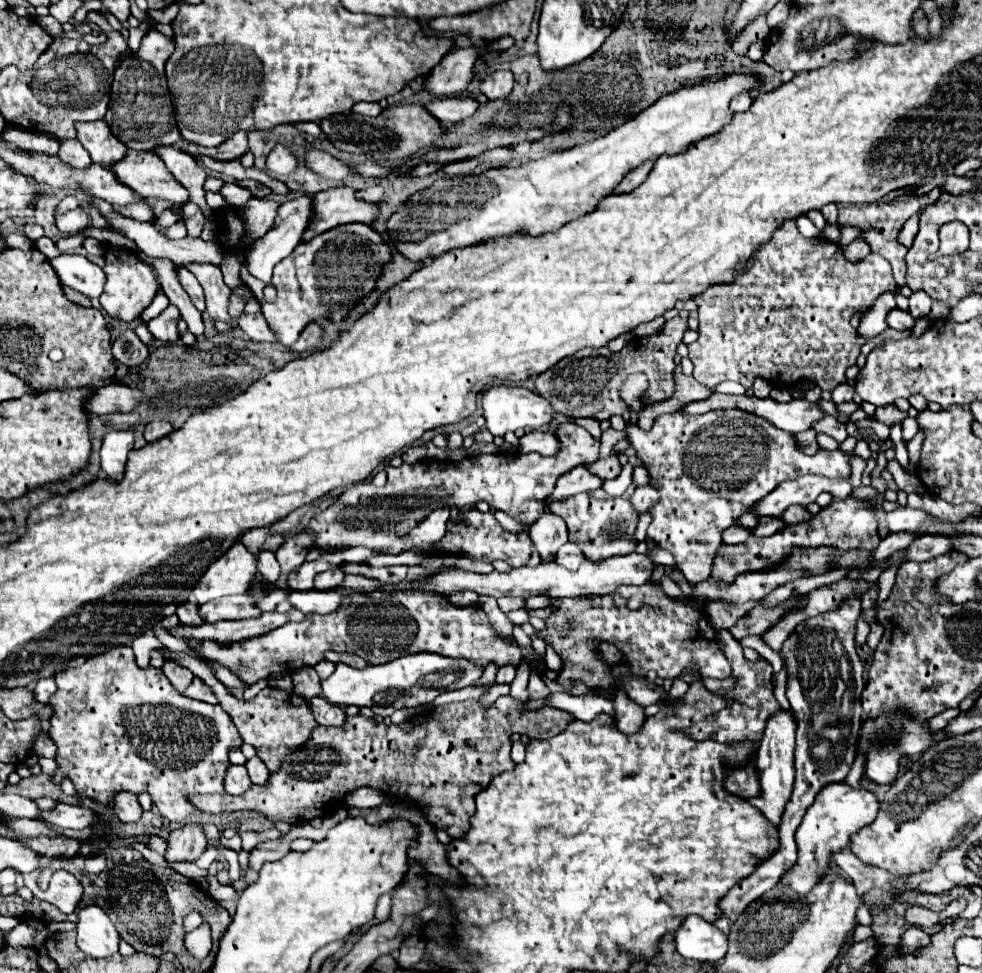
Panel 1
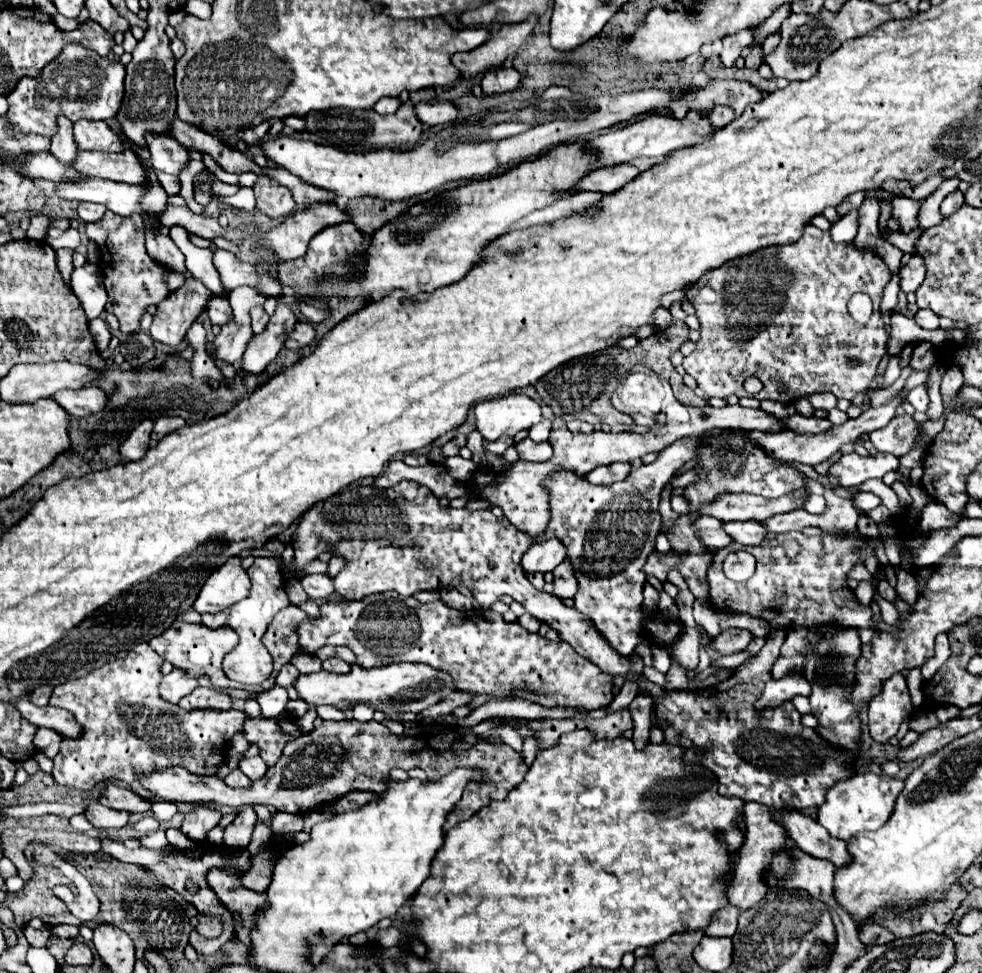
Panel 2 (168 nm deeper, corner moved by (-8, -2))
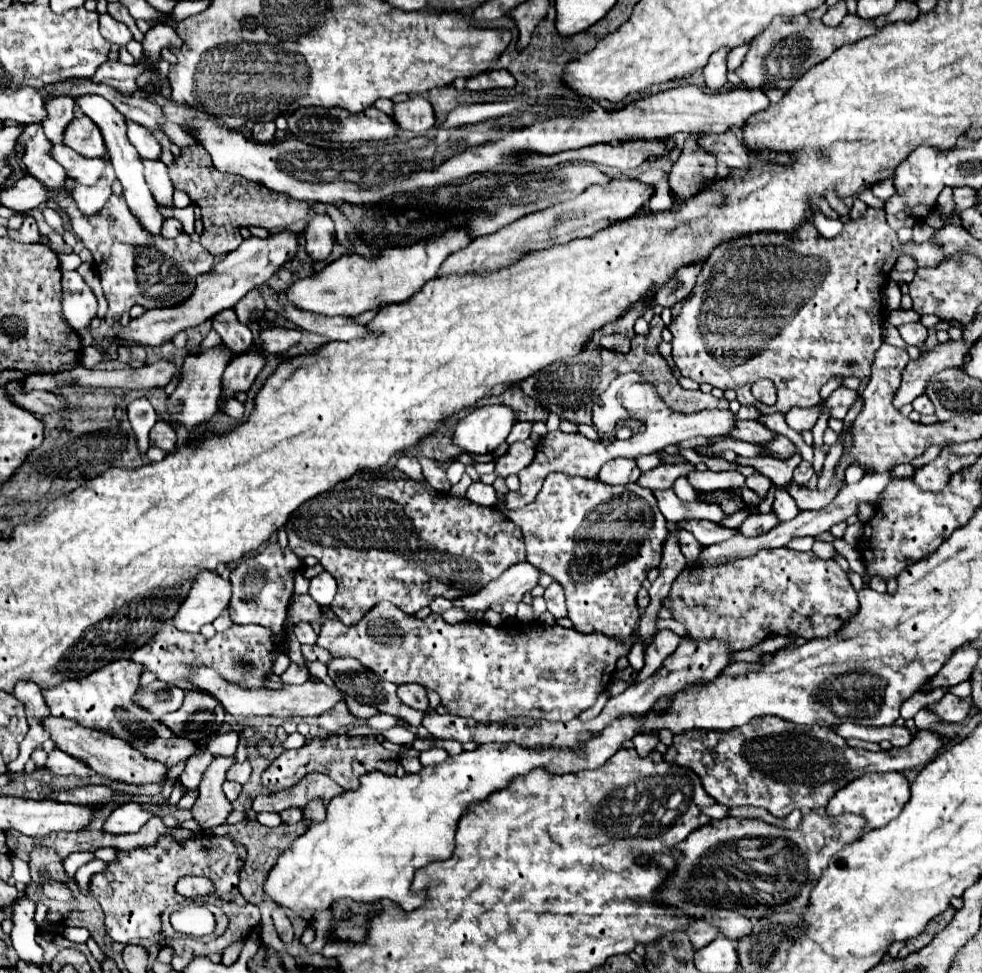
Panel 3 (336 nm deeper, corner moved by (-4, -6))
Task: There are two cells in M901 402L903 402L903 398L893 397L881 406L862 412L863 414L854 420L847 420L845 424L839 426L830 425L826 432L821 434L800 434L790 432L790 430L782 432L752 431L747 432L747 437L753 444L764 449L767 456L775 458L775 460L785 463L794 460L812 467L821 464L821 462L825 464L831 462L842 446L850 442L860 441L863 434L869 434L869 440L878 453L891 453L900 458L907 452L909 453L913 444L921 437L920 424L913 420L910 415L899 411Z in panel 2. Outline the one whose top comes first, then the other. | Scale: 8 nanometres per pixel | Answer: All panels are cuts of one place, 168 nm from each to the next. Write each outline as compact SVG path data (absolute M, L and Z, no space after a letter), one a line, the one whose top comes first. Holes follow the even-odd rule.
M898 396L893 397L887 400L885 404L881 404L881 406L862 412L863 414L860 414L854 420L847 420L845 424L839 426L830 425L826 432L822 432L821 434L800 434L790 432L790 430L782 432L752 431L747 432L747 437L753 444L764 449L767 456L775 458L775 460L784 461L785 463L794 460L814 467L816 464L821 464L821 462L825 464L831 462L842 446L850 442L860 441L863 434L869 434L875 430L884 428L899 413L902 405L901 402L903 402L903 398Z
M899 411L884 428L869 433L869 440L878 453L891 453L900 458L921 437L919 425L910 415Z

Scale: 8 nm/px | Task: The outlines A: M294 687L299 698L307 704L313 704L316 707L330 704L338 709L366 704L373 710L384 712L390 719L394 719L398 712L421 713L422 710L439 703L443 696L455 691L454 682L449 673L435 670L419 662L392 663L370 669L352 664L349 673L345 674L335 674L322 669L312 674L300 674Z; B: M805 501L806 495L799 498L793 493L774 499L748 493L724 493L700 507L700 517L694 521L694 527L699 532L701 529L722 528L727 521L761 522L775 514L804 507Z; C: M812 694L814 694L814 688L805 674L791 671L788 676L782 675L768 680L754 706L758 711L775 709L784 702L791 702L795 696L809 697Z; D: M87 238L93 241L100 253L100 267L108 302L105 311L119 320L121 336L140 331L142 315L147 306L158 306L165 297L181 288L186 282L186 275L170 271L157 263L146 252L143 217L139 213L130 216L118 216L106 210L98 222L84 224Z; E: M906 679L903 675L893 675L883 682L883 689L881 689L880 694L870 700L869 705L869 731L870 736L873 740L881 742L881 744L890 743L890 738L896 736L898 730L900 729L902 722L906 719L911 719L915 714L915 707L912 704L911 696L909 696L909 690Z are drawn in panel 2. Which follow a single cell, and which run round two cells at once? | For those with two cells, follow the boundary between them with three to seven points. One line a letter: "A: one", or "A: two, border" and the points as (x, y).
A: one
B: two, border (700, 516), (711, 515), (718, 517), (724, 522)
C: one
D: one
E: one

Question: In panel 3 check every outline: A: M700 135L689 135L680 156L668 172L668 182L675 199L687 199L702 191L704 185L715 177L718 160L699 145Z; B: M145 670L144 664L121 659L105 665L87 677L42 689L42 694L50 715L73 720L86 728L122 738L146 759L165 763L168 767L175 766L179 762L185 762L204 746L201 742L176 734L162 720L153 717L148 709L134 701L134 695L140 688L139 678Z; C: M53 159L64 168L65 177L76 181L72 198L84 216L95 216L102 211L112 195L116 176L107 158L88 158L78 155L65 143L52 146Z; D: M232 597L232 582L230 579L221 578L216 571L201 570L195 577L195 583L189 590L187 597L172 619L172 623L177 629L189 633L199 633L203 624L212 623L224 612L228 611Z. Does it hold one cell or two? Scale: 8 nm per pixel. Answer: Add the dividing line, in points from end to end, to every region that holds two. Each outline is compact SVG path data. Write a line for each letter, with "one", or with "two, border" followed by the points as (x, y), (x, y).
A: one
B: one
C: two, border (107, 162), (103, 173), (95, 183), (92, 185), (76, 183)
D: one

